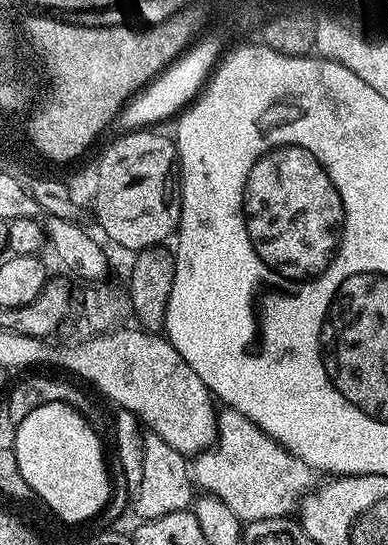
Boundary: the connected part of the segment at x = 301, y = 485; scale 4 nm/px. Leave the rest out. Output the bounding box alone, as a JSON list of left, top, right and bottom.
[193,408,315,522]

